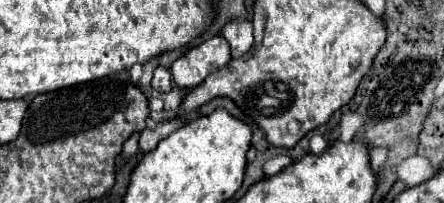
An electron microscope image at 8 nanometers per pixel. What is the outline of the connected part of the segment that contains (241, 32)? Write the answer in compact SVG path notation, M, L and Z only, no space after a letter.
M238 18L238 20L230 20L224 28L222 28L222 36L228 40L230 50L232 50L232 58L240 58L244 56L254 42L252 36L252 24L246 18Z

